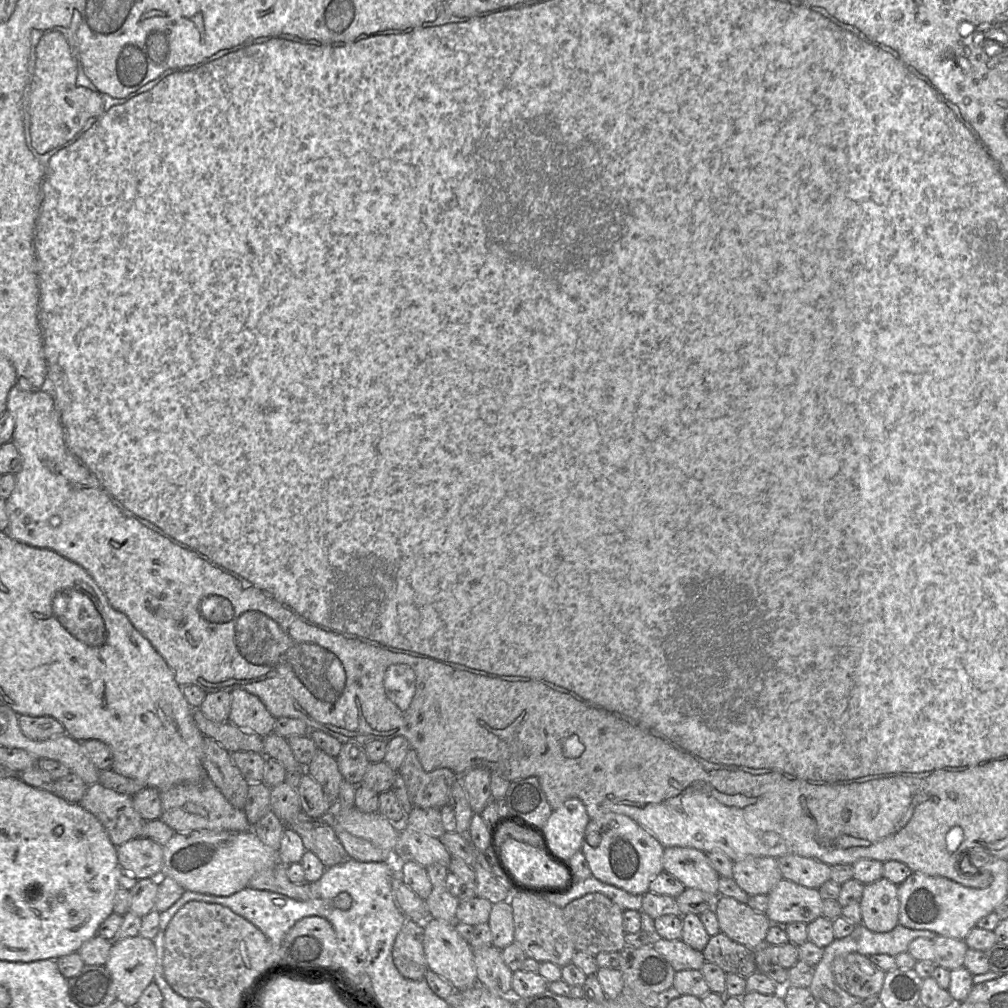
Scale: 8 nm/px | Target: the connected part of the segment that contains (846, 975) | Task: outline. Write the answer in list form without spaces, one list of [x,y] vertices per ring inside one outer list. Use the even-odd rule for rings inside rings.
[[[857,952],[837,956],[832,972],[844,991],[862,1000],[880,993],[886,975],[869,956]]]

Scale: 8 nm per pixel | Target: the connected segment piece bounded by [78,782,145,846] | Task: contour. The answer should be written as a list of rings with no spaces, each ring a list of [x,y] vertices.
[[[98,782],[87,787],[78,803],[102,823],[115,846],[140,837],[145,821],[135,810],[132,796]]]

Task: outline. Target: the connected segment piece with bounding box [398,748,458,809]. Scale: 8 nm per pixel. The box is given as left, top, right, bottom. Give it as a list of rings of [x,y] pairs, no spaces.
[[[413,748],[408,751],[398,773],[407,787],[410,801],[420,808],[441,809],[447,805],[451,787],[458,779],[458,775],[448,768],[425,771]]]

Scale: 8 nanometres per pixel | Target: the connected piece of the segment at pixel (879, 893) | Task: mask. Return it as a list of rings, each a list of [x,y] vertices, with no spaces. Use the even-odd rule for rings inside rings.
[[[882,877],[866,884],[859,901],[862,924],[874,932],[889,932],[899,924],[898,885]]]

